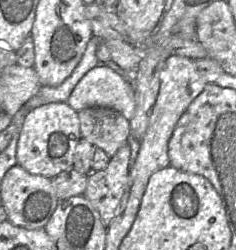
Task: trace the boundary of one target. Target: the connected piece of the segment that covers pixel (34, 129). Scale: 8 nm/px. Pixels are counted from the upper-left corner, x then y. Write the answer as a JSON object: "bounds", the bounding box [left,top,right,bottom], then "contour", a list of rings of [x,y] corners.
{"bounds":[16,102,81,178],"contour":[[[67,102],[44,104],[30,111],[23,121],[16,148],[17,164],[30,174],[54,178],[73,168],[74,153],[81,139],[78,112]]]}

